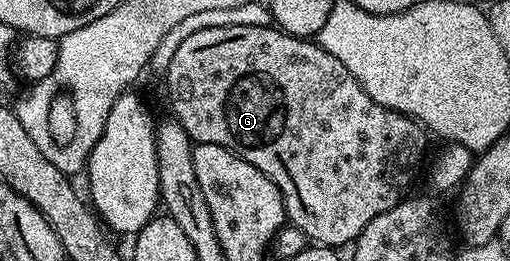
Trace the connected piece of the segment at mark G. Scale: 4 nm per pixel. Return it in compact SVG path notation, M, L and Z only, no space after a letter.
M221 24L218 28L201 28L198 32L183 37L169 60L169 69L165 72L165 84L169 87L169 104L173 107L172 115L181 123L183 130L187 130L194 145L223 146L239 158L243 158L243 162L251 162L255 170L267 174L267 178L275 182L283 198L288 223L303 230L303 234L314 245L352 245L367 226L367 222L371 222L371 218L379 218L379 214L391 210L410 191L409 183L412 182L413 175L421 164L421 155L425 152L426 129L410 116L399 114L387 106L379 106L379 102L375 102L371 94L363 90L363 86L353 77L351 70L347 70L347 66L343 66L343 62L339 62L335 54L327 54L327 50L323 50L320 44L304 36L292 36L282 32L276 26L268 27L264 28L261 24Z

